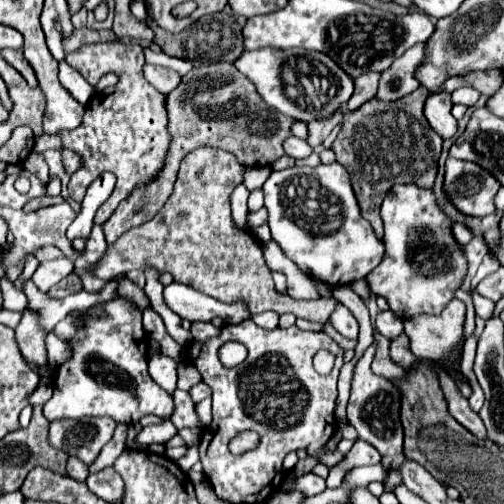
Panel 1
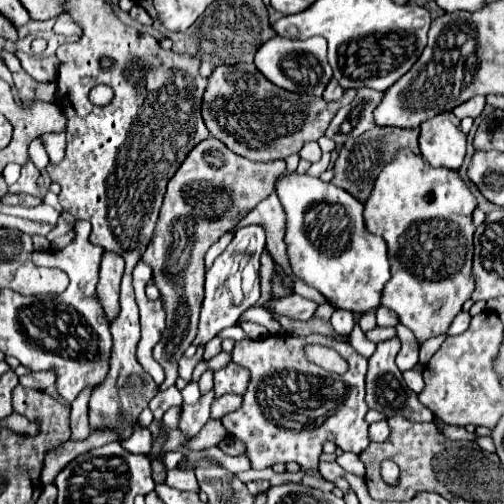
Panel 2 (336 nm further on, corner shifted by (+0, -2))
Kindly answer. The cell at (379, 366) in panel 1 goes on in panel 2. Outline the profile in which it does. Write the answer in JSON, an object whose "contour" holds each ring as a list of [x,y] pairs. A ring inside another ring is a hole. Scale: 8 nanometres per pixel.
{"contour":[[[435,419],[435,423],[439,423],[439,425],[443,427],[443,435],[445,435],[447,439],[455,439],[455,441],[475,441],[475,439],[477,439],[475,433],[467,433],[467,431],[461,429],[461,427],[447,427],[447,425],[443,425],[439,419]]]}

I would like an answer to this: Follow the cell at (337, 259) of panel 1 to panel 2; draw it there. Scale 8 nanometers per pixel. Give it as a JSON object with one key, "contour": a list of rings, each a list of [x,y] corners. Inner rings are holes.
{"contour":[[[297,173],[283,177],[277,183],[277,195],[287,213],[285,243],[287,243],[287,253],[289,253],[293,273],[297,277],[301,277],[307,285],[315,287],[329,301],[329,305],[333,305],[337,309],[355,307],[355,309],[347,309],[347,311],[359,313],[359,315],[367,313],[371,309],[377,309],[381,303],[381,291],[391,277],[389,275],[389,259],[387,259],[385,241],[381,237],[369,233],[363,223],[363,205],[353,195],[335,187],[333,183],[325,183],[317,177],[297,175]]]}

